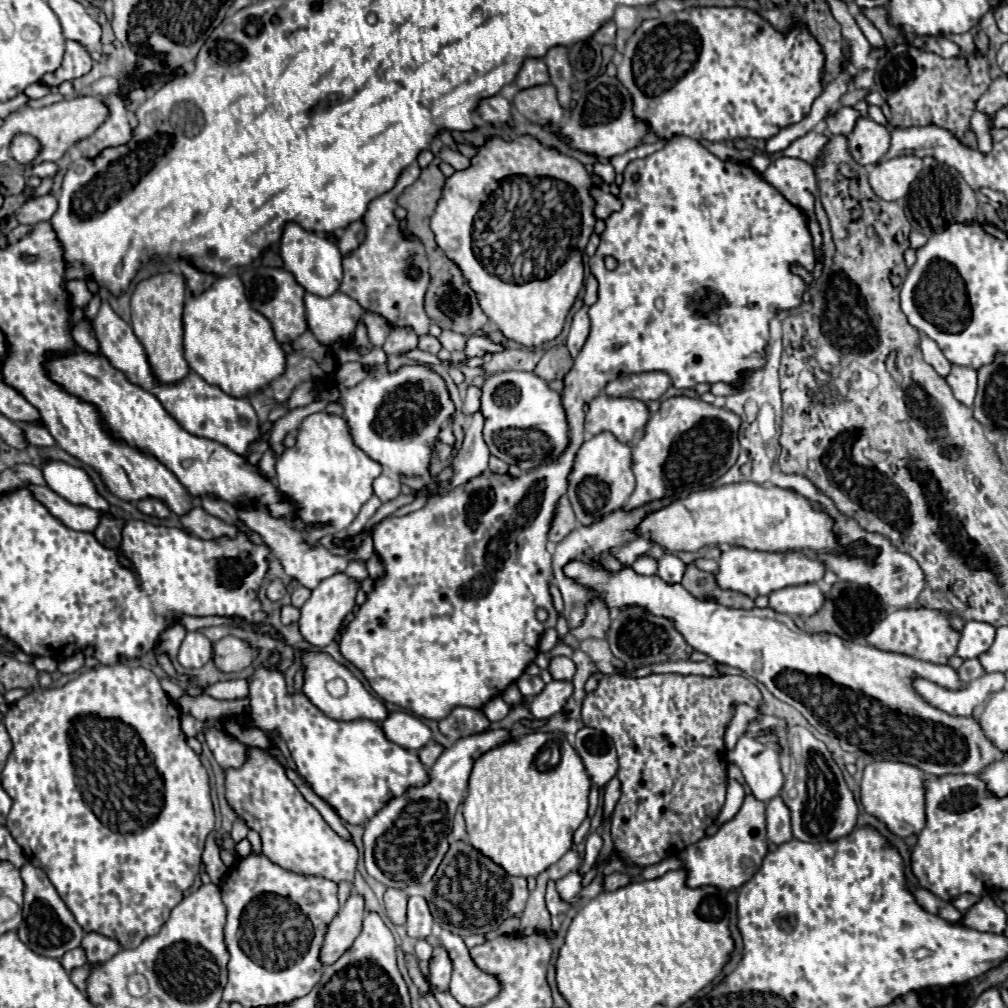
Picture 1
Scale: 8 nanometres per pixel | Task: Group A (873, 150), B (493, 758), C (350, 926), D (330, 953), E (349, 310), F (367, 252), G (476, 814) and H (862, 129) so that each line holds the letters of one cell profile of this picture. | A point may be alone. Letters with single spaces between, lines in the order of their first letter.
A H
B G
C D
E
F

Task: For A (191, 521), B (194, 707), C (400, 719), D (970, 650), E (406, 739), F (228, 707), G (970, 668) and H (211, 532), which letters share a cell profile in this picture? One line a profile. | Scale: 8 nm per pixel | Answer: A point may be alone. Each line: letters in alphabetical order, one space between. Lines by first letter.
A H
B F
C E
D
G

